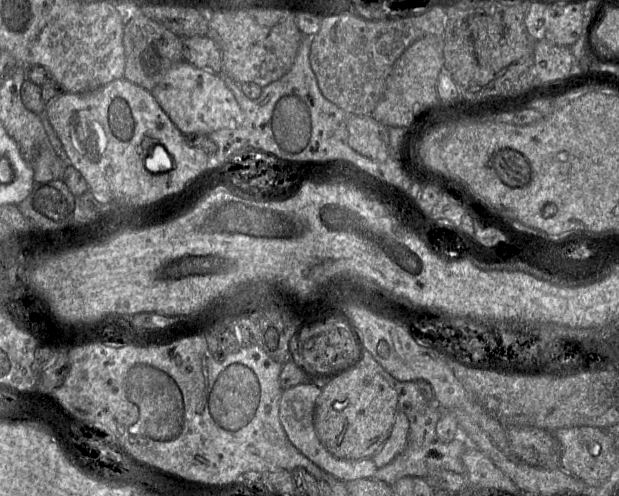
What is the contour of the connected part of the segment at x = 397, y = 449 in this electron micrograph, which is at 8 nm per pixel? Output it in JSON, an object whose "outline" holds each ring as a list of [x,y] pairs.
{"outline":[[[398,410],[395,416],[390,436],[384,442],[381,449],[371,458],[378,468],[390,463],[405,448],[409,433],[409,420],[405,413]]]}

